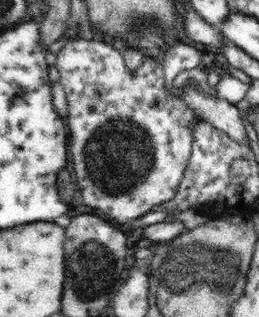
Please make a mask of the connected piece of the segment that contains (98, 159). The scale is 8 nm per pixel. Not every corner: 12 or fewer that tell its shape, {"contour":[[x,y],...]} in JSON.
{"contour":[[146,55],[55,67],[83,203],[121,226],[174,199],[198,115]]}

